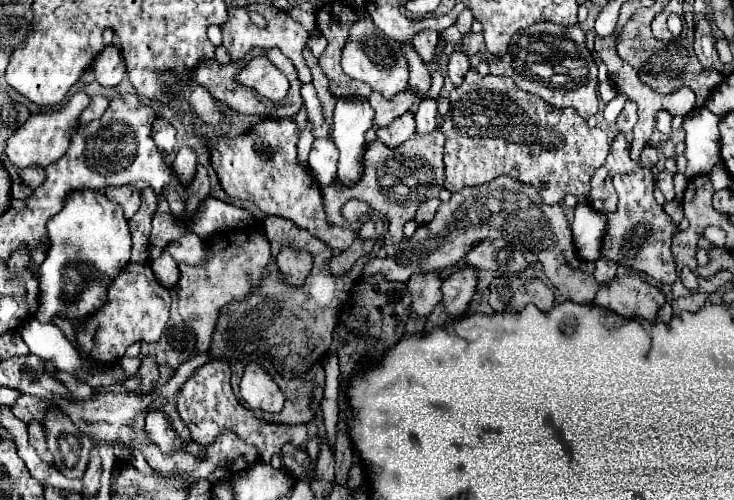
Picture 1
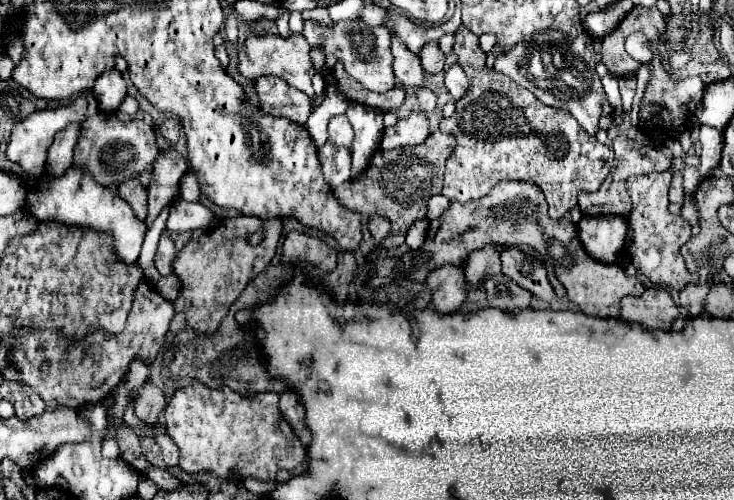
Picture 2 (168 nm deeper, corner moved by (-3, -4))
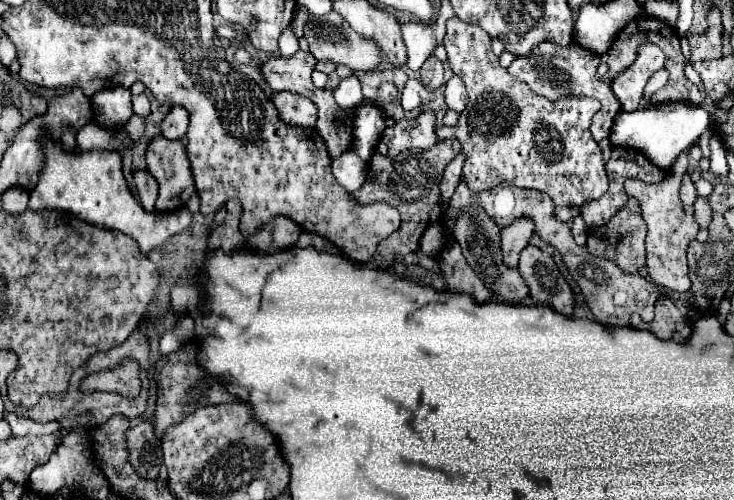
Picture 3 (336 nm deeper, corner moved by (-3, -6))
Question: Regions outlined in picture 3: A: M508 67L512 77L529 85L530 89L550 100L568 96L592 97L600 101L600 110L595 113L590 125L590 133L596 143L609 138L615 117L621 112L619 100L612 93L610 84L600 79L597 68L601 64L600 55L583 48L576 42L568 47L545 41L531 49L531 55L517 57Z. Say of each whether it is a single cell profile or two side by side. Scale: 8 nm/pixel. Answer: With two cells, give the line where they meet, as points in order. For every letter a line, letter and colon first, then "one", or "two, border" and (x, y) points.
A: one

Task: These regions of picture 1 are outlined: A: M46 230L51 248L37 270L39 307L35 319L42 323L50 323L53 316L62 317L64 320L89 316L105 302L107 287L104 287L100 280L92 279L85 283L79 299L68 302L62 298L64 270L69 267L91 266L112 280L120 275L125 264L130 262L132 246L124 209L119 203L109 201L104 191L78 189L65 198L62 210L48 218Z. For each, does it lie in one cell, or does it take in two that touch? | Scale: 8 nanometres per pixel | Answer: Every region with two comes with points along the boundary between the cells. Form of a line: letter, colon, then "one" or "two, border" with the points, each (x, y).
A: one

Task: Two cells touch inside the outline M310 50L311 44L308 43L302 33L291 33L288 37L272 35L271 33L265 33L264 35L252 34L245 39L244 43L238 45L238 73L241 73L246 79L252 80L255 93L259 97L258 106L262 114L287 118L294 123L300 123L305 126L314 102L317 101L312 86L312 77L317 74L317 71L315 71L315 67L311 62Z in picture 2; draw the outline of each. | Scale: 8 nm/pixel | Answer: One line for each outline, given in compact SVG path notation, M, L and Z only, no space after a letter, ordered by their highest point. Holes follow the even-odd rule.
M291 33L288 37L281 35L249 35L245 42L238 45L237 63L238 73L246 79L254 80L264 75L275 75L282 78L288 85L304 95L309 96L312 101L317 101L315 96L312 77L317 74L310 59L311 44L304 38L302 33Z
M264 75L252 80L255 93L259 97L259 110L271 117L283 117L305 126L312 111L314 101L288 85L275 75Z

